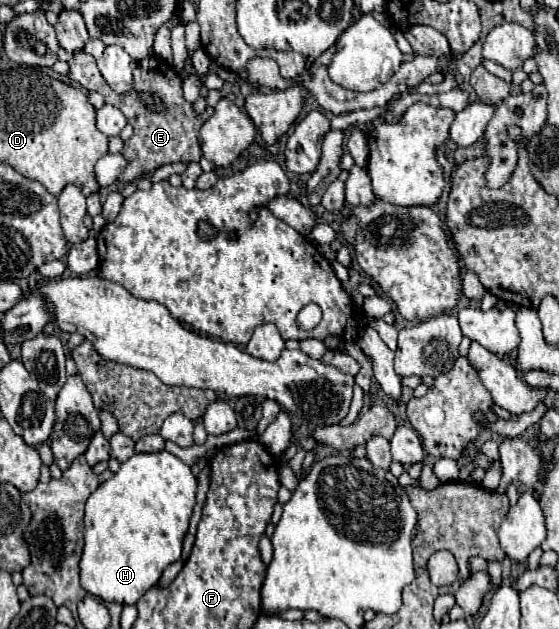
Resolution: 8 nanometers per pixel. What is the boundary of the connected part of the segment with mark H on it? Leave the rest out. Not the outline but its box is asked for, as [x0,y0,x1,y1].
[80,450,198,604]

